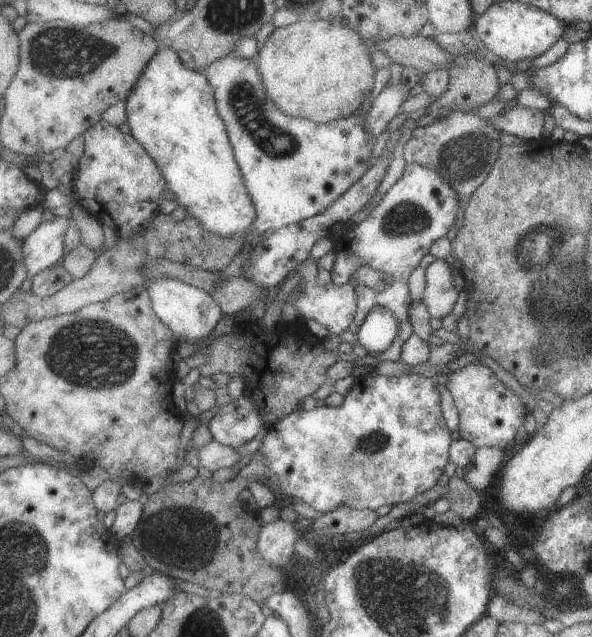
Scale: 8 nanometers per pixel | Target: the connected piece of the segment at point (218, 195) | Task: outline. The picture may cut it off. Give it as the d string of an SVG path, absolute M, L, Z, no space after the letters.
M162 48L155 55L128 100L128 125L135 138L147 147L158 162L168 188L175 193L178 203L185 206L190 216L199 220L206 230L223 236L254 233L258 207L239 165L236 148L231 144L230 130L219 110L215 87L206 72L185 65L176 49Z

